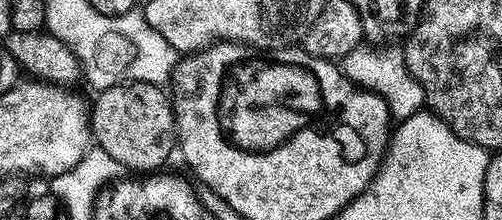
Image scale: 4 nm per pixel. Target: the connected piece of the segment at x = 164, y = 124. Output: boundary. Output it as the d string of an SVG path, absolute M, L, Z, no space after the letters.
M123 82L119 86L109 86L98 91L99 94L95 98L95 103L92 101L89 106L89 117L91 119L91 136L94 145L100 146L105 152L109 152L109 156L113 156L116 167L122 168L123 166L127 169L127 172L155 172L167 162L167 157L170 156L171 150L176 149L177 146L177 135L175 133L175 111L171 108L171 99L168 91L163 86L154 86L148 82Z

